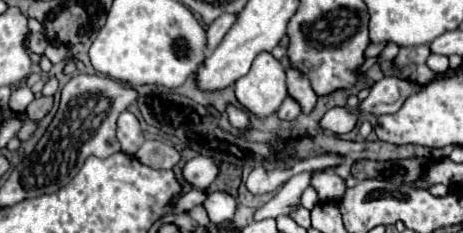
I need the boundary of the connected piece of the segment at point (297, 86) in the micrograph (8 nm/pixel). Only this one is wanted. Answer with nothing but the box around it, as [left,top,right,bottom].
[281,55,317,113]

